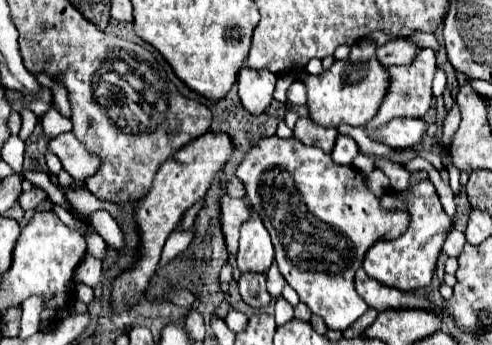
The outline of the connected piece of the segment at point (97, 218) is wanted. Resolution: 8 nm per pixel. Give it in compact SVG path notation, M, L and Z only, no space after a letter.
M97 210L97 212L93 212L91 216L87 216L87 218L81 218L81 220L85 220L87 224L91 224L95 230L97 230L97 234L107 242L107 246L111 246L113 250L117 250L117 252L123 252L125 248L125 238L123 238L123 232L119 230L119 226L117 226L117 222L111 218L111 214L107 212L107 210Z

